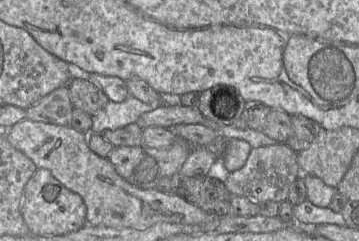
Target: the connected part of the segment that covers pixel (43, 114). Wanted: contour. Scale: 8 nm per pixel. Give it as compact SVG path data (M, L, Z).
M68 85L57 88L29 107L26 119L60 126L70 126L74 107Z

